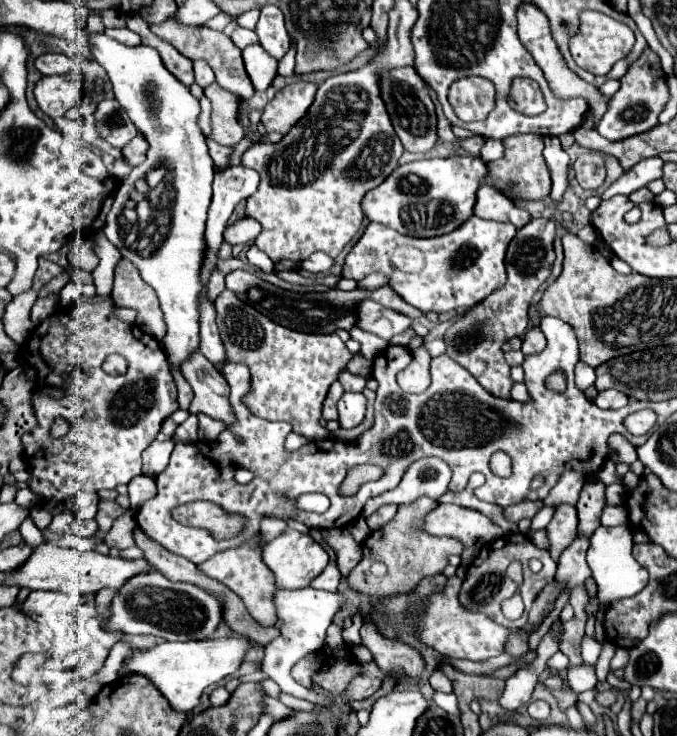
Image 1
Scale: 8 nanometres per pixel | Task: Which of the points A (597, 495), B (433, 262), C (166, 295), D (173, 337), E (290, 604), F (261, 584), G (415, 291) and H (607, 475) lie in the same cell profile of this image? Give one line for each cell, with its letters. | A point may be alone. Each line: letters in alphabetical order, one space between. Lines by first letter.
A
B G
C D
E
F
H

